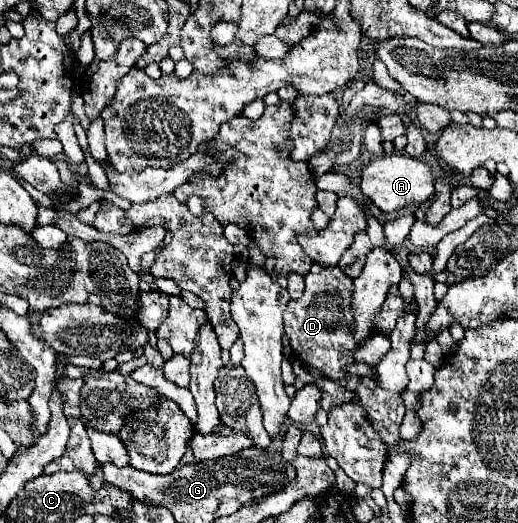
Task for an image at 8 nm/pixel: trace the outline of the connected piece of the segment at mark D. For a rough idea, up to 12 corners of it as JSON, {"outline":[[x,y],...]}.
{"outline":[[313,265],[289,301],[295,359],[335,383],[359,349],[351,283]]}

